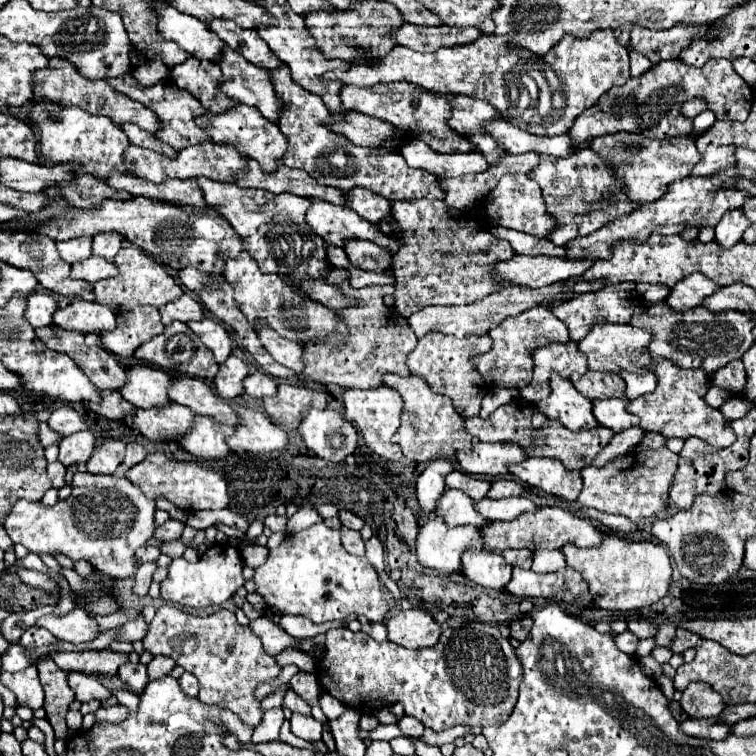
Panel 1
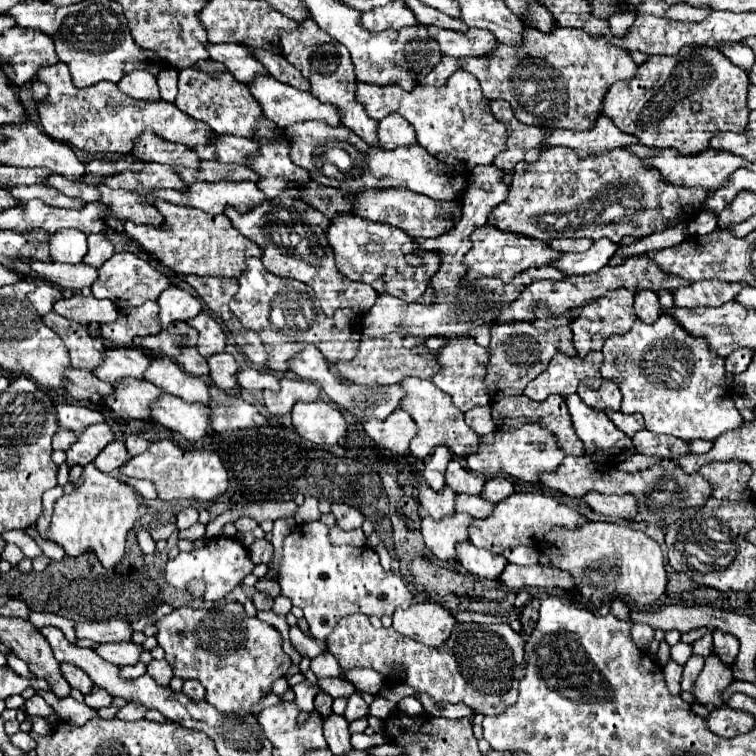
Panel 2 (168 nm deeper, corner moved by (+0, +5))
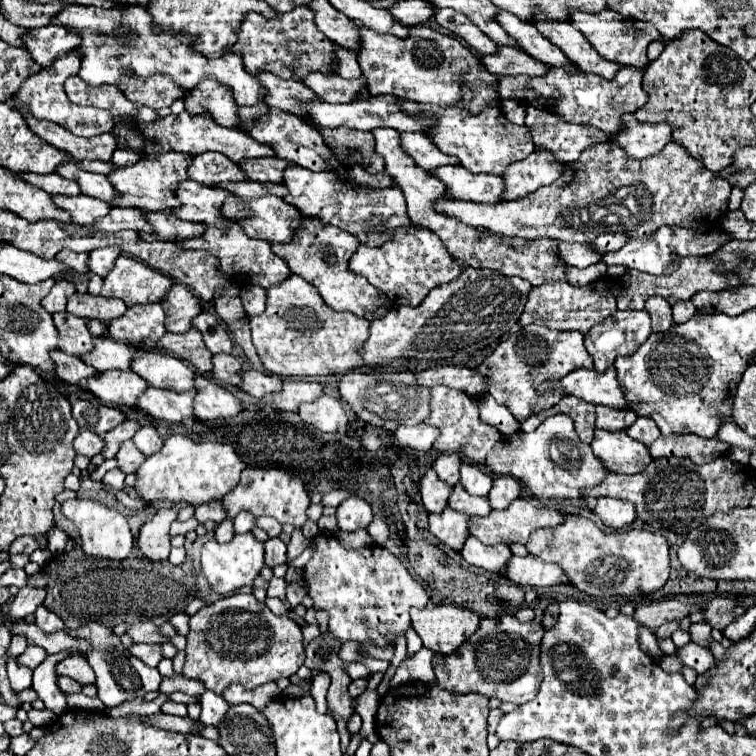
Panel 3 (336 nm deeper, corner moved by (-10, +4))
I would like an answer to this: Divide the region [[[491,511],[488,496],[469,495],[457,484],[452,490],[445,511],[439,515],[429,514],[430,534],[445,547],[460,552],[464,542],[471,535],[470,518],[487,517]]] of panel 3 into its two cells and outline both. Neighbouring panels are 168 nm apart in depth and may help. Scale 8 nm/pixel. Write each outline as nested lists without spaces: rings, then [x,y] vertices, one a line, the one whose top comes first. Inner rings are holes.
[[[460,484],[453,488],[448,506],[458,513],[469,515],[470,518],[487,517],[492,511],[488,496],[469,495]]]
[[[446,506],[445,511],[436,514],[429,514],[429,530],[431,536],[435,536],[438,542],[441,542],[454,551],[462,550],[462,546],[464,546],[464,542],[471,535],[469,529],[470,516],[464,515],[462,513],[458,513],[458,511],[454,511],[449,506]]]

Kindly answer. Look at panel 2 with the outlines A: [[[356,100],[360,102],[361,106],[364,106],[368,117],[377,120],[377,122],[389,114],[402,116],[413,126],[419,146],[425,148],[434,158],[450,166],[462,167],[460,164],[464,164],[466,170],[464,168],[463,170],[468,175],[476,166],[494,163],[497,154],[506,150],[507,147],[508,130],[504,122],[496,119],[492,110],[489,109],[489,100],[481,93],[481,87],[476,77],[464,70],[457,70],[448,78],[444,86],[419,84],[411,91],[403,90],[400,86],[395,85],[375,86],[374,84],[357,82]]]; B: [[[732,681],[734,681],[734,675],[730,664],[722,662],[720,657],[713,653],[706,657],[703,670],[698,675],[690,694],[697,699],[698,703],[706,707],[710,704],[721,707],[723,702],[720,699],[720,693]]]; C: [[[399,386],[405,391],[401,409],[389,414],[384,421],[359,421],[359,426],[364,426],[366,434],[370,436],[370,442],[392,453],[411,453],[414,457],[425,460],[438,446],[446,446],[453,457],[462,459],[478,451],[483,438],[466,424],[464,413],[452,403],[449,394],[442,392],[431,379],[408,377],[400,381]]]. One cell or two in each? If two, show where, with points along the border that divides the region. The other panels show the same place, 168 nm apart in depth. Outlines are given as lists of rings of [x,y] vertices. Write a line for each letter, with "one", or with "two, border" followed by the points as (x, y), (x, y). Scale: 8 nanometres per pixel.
A: one
B: one
C: two, border (401, 409), (409, 415), (416, 425), (416, 434), (408, 446), (409, 452)

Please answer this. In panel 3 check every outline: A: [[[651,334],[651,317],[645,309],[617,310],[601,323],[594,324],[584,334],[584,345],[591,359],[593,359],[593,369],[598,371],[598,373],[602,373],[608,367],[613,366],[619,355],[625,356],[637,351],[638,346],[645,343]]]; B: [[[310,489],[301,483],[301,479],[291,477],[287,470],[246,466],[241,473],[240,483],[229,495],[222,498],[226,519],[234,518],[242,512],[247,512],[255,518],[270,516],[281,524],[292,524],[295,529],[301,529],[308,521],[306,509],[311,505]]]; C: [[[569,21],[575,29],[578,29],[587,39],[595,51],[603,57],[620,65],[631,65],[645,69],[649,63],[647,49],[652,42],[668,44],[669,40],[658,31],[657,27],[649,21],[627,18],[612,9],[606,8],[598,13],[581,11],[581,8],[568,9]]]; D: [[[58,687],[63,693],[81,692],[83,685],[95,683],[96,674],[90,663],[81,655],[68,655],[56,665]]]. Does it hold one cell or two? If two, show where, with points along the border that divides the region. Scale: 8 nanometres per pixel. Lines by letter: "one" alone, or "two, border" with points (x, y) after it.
A: one
B: one
C: one
D: two, border (58, 676), (67, 675), (82, 686)

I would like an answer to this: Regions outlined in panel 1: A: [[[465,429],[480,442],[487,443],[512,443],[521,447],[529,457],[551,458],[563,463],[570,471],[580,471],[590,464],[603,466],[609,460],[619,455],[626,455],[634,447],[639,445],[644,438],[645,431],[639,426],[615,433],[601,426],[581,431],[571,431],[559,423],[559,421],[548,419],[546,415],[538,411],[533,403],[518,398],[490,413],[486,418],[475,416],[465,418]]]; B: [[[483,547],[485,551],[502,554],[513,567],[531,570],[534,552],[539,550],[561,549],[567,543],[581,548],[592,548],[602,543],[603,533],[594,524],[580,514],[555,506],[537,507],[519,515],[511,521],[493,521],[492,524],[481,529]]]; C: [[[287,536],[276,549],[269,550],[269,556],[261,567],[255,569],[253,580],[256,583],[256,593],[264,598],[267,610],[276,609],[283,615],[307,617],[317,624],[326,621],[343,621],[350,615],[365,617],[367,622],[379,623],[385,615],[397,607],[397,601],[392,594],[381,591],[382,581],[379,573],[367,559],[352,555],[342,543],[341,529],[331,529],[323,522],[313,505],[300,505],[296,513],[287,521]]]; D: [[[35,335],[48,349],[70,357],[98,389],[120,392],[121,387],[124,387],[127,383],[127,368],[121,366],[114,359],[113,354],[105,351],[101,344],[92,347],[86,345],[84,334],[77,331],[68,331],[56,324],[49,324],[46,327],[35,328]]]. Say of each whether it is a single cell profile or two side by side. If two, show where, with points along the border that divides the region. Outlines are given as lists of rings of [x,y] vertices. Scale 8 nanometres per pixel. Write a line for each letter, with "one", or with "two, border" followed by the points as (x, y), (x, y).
A: two, border (614, 434), (595, 455), (591, 461), (592, 463)
B: two, border (533, 552), (529, 548), (522, 547), (507, 548), (500, 553)
C: two, border (322, 522), (316, 522), (298, 532), (287, 534)
D: one

